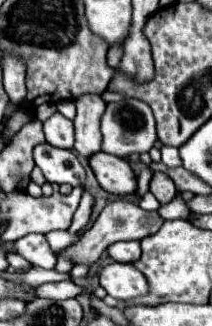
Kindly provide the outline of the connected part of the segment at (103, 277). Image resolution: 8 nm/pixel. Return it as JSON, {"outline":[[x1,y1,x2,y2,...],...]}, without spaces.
{"outline":[[110,263,100,271,100,285,110,297,126,301,144,297,150,291,148,279,128,263]]}

